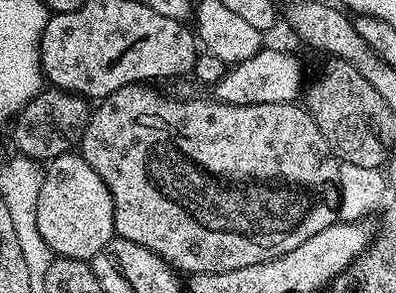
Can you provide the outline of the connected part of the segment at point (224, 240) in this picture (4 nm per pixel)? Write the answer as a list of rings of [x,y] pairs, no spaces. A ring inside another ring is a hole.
[[[146,82],[129,84],[102,97],[97,107],[91,111],[90,121],[82,135],[80,155],[92,166],[92,170],[96,170],[96,174],[100,174],[104,186],[108,186],[112,194],[114,231],[121,239],[136,242],[152,250],[166,264],[182,274],[223,272],[240,270],[244,266],[256,266],[272,258],[280,258],[288,254],[288,250],[296,250],[300,242],[308,242],[312,234],[320,234],[320,230],[332,226],[339,219],[338,203],[342,197],[342,189],[338,187],[340,161],[320,134],[316,122],[305,107],[297,103],[232,106],[213,98],[173,100],[170,96],[161,96],[154,88],[157,87]]]

